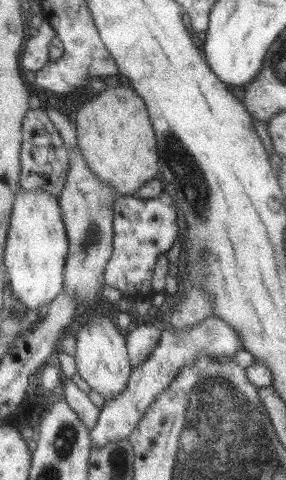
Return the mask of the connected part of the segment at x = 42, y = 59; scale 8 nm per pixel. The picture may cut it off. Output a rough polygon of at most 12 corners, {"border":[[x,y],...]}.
{"border":[[43,19],[21,54],[23,70],[38,71],[49,60],[56,32]]}

